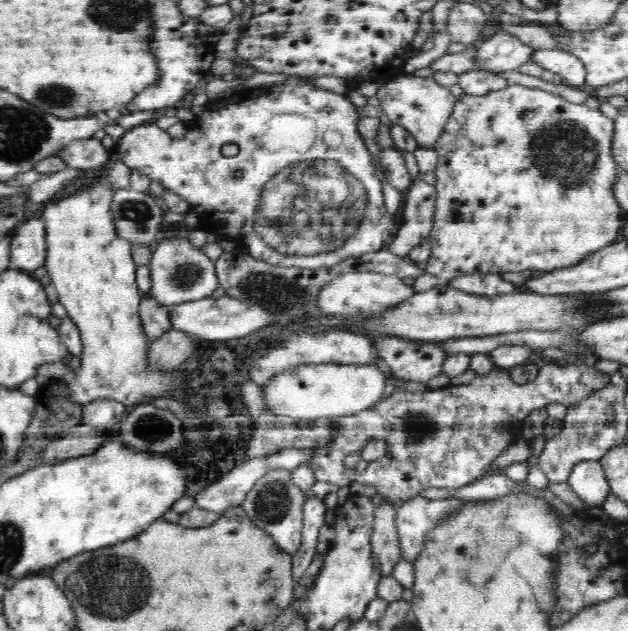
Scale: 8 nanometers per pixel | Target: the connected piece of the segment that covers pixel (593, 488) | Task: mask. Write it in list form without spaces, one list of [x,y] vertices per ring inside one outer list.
[[[583,460],[575,464],[568,483],[586,507],[601,507],[609,496],[610,486],[599,460]]]

